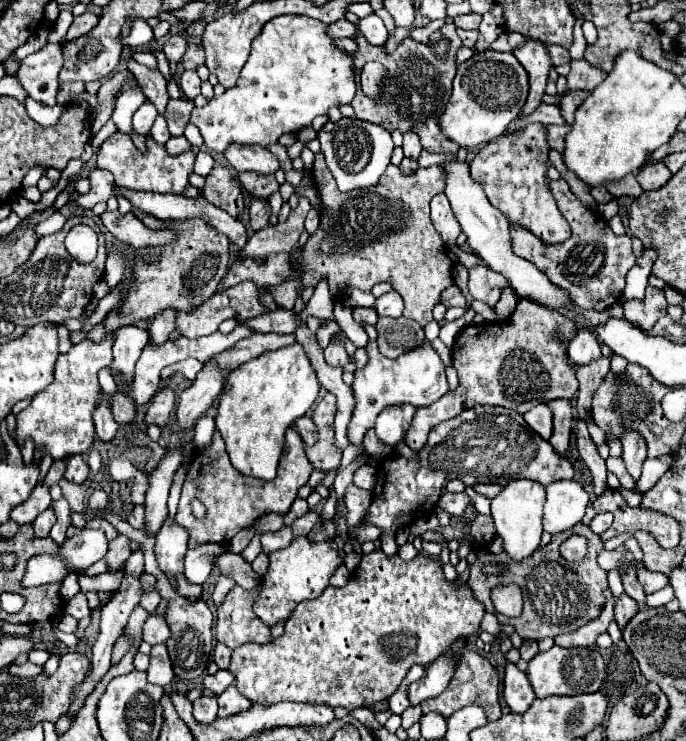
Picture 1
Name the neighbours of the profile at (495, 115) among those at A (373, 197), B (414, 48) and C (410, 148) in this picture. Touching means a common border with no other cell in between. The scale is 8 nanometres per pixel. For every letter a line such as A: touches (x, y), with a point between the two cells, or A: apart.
A: apart
B: touches (443, 111)
C: apart

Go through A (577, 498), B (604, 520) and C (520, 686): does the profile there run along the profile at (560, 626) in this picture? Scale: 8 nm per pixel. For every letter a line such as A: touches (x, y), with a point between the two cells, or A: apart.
A: touches (567, 529)
B: touches (593, 531)
C: apart

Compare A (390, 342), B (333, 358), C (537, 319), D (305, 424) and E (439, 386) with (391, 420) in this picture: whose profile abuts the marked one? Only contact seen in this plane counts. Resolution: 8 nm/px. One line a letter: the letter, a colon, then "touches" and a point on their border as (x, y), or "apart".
A: apart
B: apart
C: touches (410, 424)
D: apart
E: touches (393, 405)

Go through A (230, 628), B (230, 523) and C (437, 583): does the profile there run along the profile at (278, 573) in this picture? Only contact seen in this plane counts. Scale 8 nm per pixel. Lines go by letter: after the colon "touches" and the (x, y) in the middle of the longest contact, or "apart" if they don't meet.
A: touches (255, 613)
B: apart
C: touches (306, 600)

